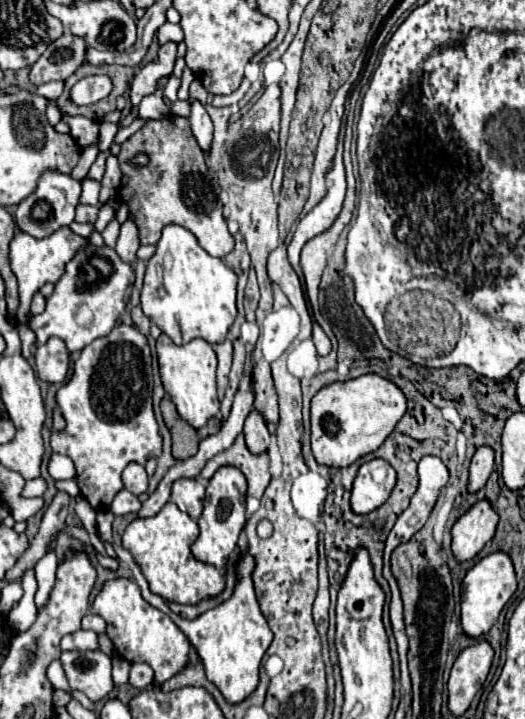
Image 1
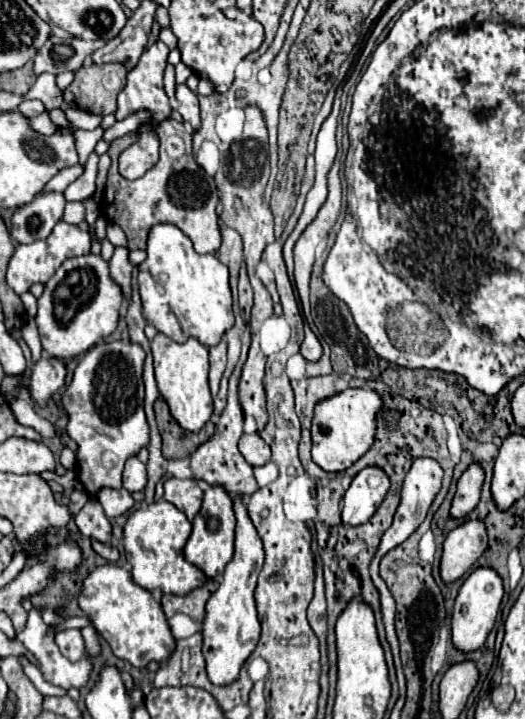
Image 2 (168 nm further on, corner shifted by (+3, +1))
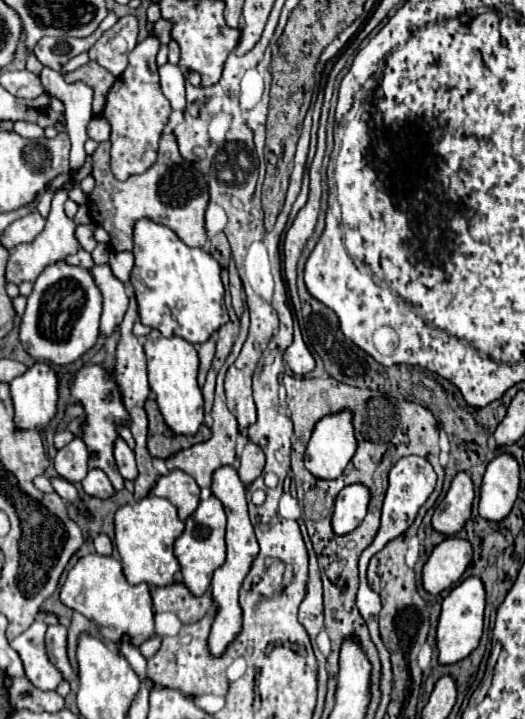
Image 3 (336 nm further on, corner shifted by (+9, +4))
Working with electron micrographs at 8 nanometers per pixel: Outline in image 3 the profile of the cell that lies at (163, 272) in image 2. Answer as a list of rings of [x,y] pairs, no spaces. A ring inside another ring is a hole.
[[[147,218],[135,224],[135,266],[131,272],[131,284],[139,304],[139,318],[145,326],[159,330],[163,336],[181,336],[191,344],[203,344],[209,336],[229,322],[225,304],[223,304],[223,284],[221,284],[221,266],[219,262],[205,252],[203,248],[189,248],[179,240],[179,236]]]

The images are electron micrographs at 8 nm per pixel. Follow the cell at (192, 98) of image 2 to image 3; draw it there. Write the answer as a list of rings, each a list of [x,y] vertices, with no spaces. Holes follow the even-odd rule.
[[[165,64],[159,68],[159,76],[161,76],[161,90],[165,94],[165,98],[171,102],[173,110],[185,110],[185,78],[179,70],[179,66],[173,64]]]

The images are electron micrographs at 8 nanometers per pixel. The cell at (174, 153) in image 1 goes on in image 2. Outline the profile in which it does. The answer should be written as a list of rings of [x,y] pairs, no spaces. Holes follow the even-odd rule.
[[[167,119],[155,127],[161,139],[161,159],[159,163],[149,169],[141,179],[127,181],[117,171],[117,157],[123,149],[127,149],[135,141],[135,133],[129,133],[121,139],[111,141],[109,155],[111,155],[111,169],[105,185],[105,199],[103,199],[103,215],[107,221],[115,221],[127,235],[129,245],[127,249],[145,249],[147,233],[155,223],[173,223],[177,225],[191,241],[197,253],[217,253],[221,245],[221,231],[217,225],[215,205],[219,201],[217,187],[213,179],[195,163],[191,151],[191,129],[185,123],[175,119]]]

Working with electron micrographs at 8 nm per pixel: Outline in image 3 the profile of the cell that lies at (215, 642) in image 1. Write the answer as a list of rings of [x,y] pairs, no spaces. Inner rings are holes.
[[[233,466],[219,468],[213,474],[211,490],[221,500],[221,504],[225,508],[225,514],[227,514],[227,536],[225,536],[225,540],[227,540],[227,560],[225,560],[223,566],[219,566],[213,572],[211,592],[213,592],[213,602],[217,604],[217,614],[215,614],[215,620],[213,620],[213,626],[211,626],[211,632],[209,632],[209,640],[207,640],[209,654],[213,658],[221,658],[227,652],[229,644],[241,632],[243,610],[239,606],[239,588],[241,588],[245,576],[249,574],[253,560],[259,554],[259,544],[257,544],[257,538],[255,538],[255,532],[253,532],[253,524],[251,524],[249,514],[247,514],[245,486],[243,486],[243,482],[241,482],[241,478],[237,474],[237,468],[233,468]]]

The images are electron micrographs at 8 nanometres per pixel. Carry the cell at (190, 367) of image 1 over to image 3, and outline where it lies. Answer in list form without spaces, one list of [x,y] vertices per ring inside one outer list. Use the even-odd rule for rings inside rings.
[[[151,330],[151,334],[145,338],[145,354],[149,386],[157,396],[157,404],[167,426],[175,434],[197,434],[199,426],[203,424],[203,394],[197,384],[199,358],[195,346],[181,336],[165,338],[159,330]]]

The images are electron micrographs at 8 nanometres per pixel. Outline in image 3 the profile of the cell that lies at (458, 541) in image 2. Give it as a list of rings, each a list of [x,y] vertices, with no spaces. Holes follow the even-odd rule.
[[[449,536],[437,544],[423,566],[423,588],[431,594],[455,584],[473,558],[473,546],[465,538]]]

